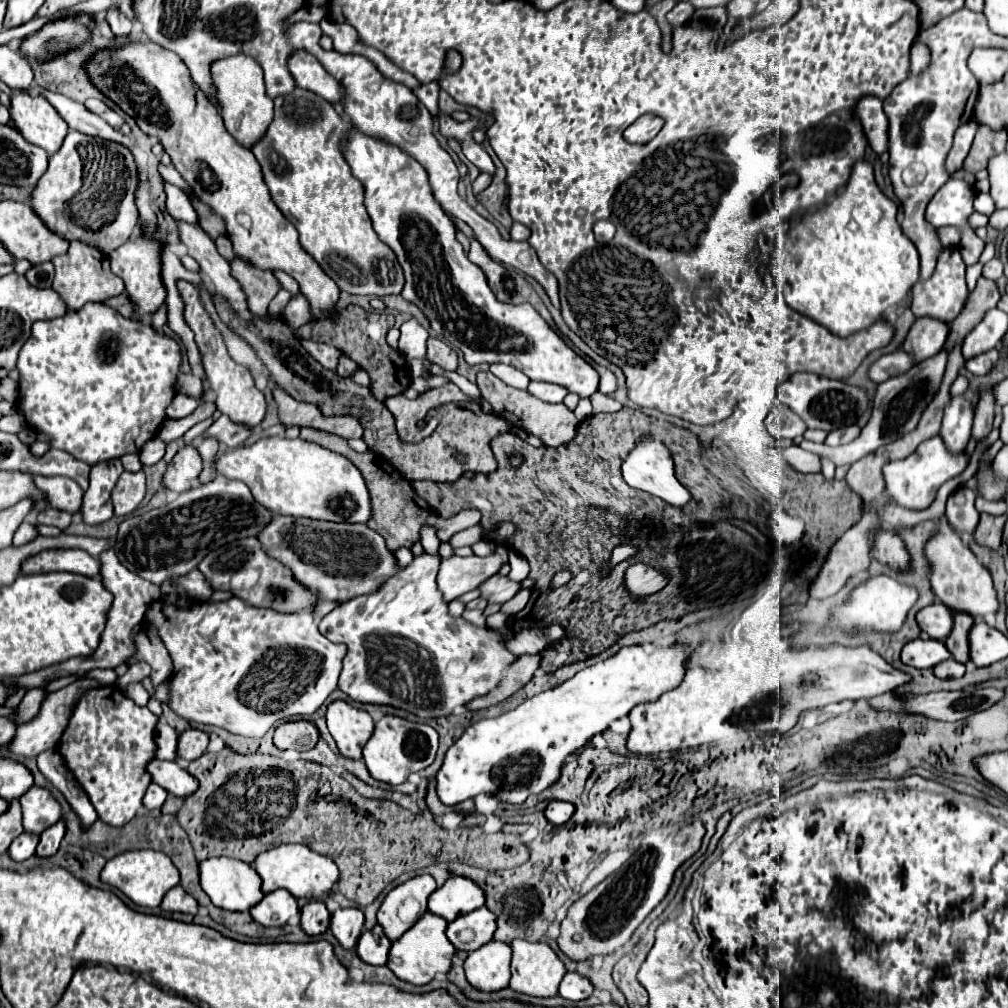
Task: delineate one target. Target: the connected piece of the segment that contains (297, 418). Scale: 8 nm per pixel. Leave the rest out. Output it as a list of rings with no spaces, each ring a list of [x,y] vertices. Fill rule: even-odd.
[[[280,388],[274,390],[274,400],[278,404],[278,416],[280,416],[282,424],[286,424],[286,426],[292,426],[292,424],[310,426],[308,420],[312,420],[314,404],[298,402],[298,400],[294,400],[290,394],[286,394]]]

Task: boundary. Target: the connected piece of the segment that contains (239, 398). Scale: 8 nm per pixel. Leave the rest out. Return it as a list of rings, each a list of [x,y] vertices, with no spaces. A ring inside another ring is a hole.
[[[178,280],[176,284],[178,284],[178,292],[182,296],[182,302],[184,302],[186,324],[194,332],[194,340],[198,344],[198,350],[200,350],[200,356],[202,356],[202,366],[204,366],[204,372],[206,372],[206,382],[208,382],[208,386],[216,394],[218,410],[222,414],[230,416],[234,422],[246,424],[250,428],[256,428],[262,422],[264,414],[266,414],[264,394],[254,386],[254,380],[252,380],[250,372],[230,358],[230,354],[226,350],[226,344],[222,340],[222,334],[218,330],[214,330],[214,324],[212,324],[208,312],[200,304],[198,290],[190,282],[186,282],[186,280]]]

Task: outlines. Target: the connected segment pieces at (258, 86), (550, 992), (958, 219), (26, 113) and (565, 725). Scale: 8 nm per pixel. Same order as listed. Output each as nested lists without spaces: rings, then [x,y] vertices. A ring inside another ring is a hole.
[[[230,56],[230,58],[214,62],[212,78],[218,88],[218,102],[222,104],[220,114],[224,118],[228,132],[236,138],[238,144],[242,144],[244,148],[252,148],[252,144],[260,140],[262,134],[266,134],[274,118],[272,100],[266,98],[266,90],[264,90],[262,68],[250,56]]]
[[[522,938],[512,944],[512,990],[530,996],[556,996],[564,974],[566,966],[550,944]]]
[[[950,178],[936,192],[936,196],[930,200],[930,204],[926,208],[926,220],[932,226],[962,226],[962,230],[966,230],[966,218],[974,212],[974,206],[972,206],[974,196],[976,196],[976,190],[966,180],[962,180],[962,178]]]
[[[16,90],[10,102],[10,118],[14,120],[20,134],[30,144],[44,148],[48,154],[54,154],[68,134],[68,124],[56,112],[56,108],[44,98],[28,96],[26,90]]]
[[[682,642],[654,646],[652,652],[644,644],[622,646],[614,656],[580,670],[578,674],[574,674],[574,678],[522,702],[518,708],[504,712],[498,718],[480,720],[472,724],[448,748],[444,764],[436,774],[436,780],[438,780],[436,790],[440,800],[446,806],[454,806],[466,798],[474,798],[478,794],[490,792],[504,802],[522,804],[530,794],[538,794],[550,784],[554,784],[558,780],[558,772],[560,772],[560,766],[564,764],[564,758],[570,752],[582,748],[594,734],[604,732],[608,722],[626,716],[634,706],[642,702],[654,702],[660,694],[674,690],[682,682],[688,670],[690,654],[692,654],[692,646]]]

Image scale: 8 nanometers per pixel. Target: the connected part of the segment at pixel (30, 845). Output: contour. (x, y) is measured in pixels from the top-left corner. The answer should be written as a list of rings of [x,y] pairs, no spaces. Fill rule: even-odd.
[[[20,834],[18,838],[14,838],[14,842],[10,844],[10,858],[14,860],[28,860],[30,856],[34,856],[38,844],[38,836],[36,834]]]

